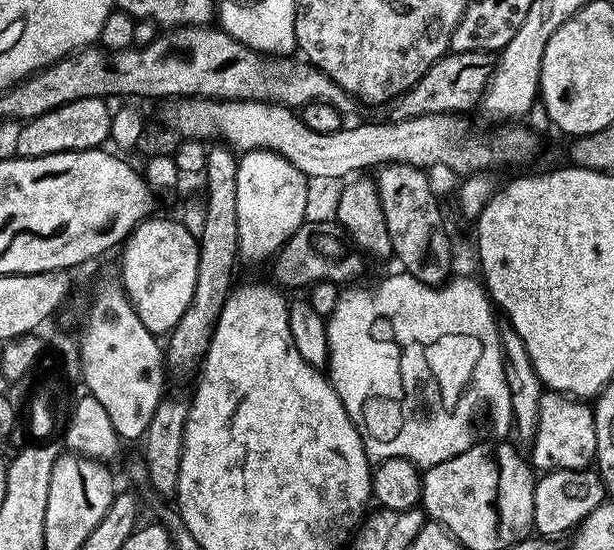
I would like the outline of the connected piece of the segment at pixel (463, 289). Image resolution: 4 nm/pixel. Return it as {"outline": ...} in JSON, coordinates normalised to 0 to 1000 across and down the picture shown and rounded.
{"outline":[[[645,493],[612,527],[562,524],[550,551],[544,551],[544,565],[531,580],[531,684],[593,800],[601,840],[658,831],[679,849],[726,842],[739,827],[752,827],[777,800],[775,756],[787,744],[801,764],[808,785],[803,789],[821,791],[836,778],[831,704],[824,704],[821,640],[814,636],[808,584],[811,569],[793,524],[777,505],[775,511],[743,500],[721,518],[707,520]]]}

